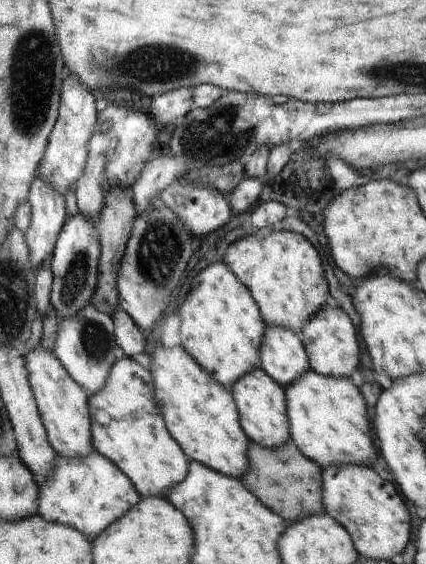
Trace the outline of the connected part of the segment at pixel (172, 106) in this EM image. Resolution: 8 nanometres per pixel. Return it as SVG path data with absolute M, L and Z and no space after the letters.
M179 88L153 97L147 113L151 113L153 121L159 121L161 125L177 124L193 108L192 89Z

